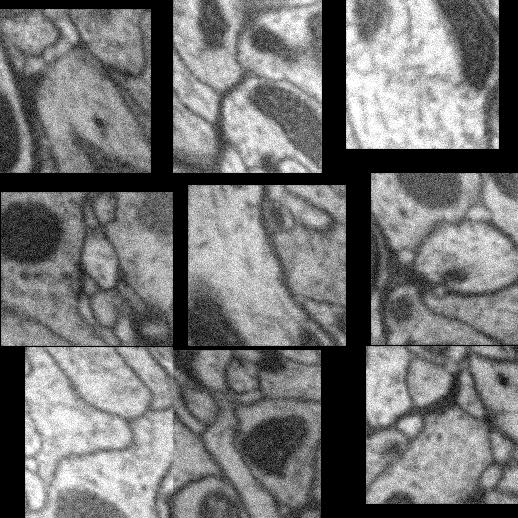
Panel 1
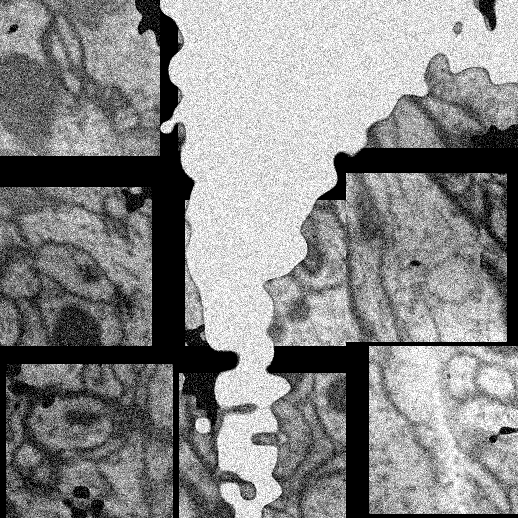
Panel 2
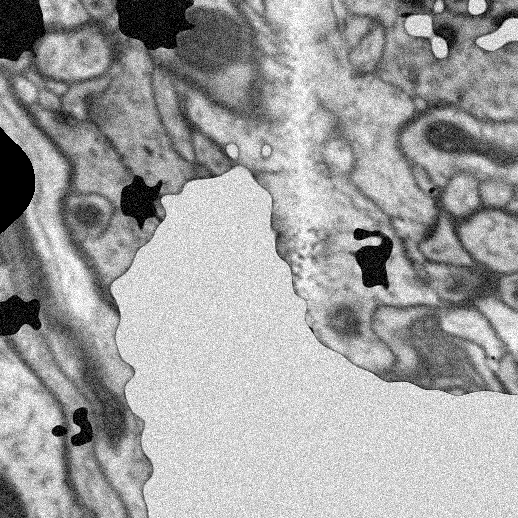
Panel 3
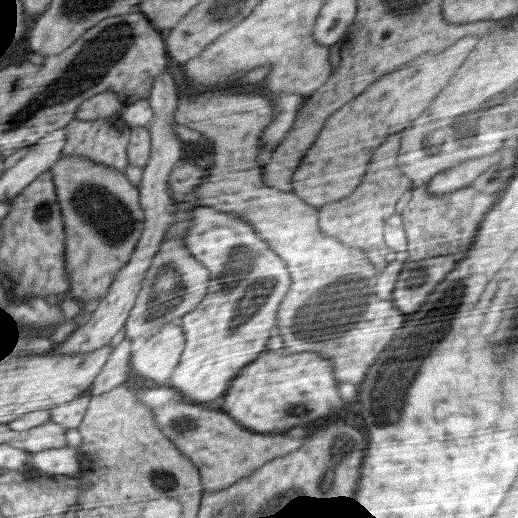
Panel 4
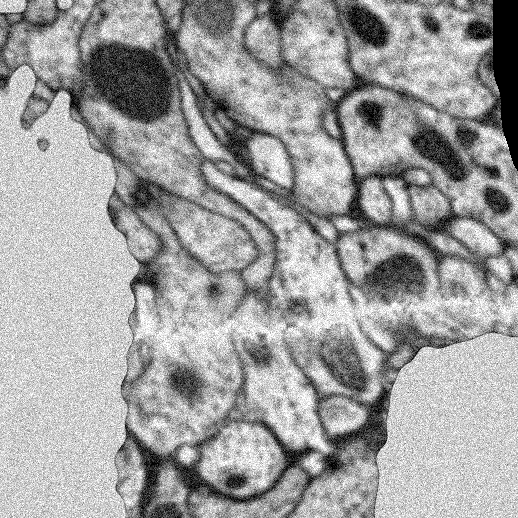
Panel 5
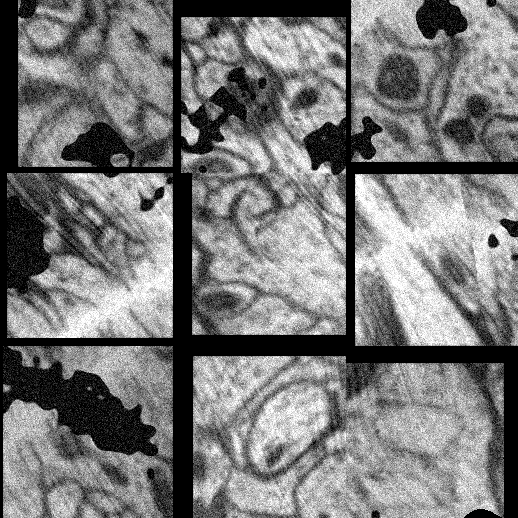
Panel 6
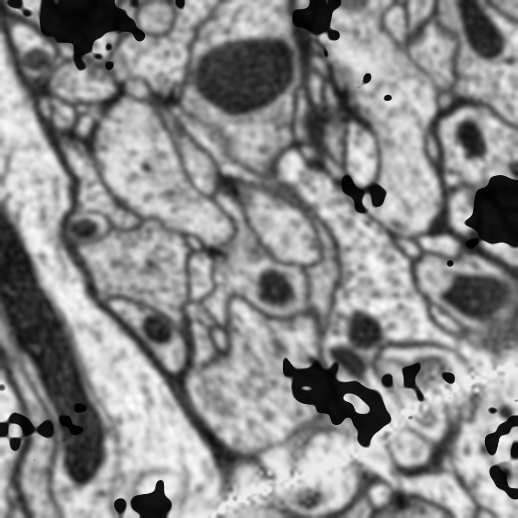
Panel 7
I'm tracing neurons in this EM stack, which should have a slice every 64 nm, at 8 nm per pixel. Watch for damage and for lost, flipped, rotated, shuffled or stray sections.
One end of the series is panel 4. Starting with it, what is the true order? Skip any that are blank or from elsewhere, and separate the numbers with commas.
4, 1, 5, 7, 6, 3, 2

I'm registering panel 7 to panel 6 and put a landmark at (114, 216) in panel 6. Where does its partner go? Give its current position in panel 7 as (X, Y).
(348, 88)

